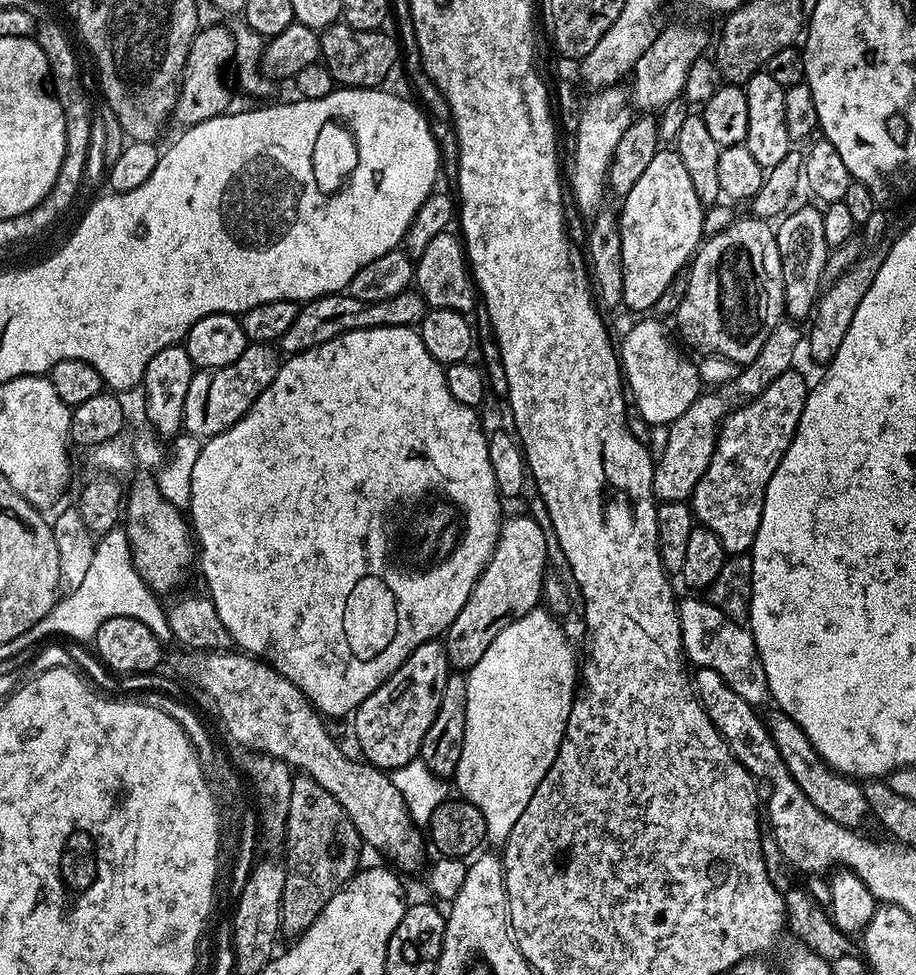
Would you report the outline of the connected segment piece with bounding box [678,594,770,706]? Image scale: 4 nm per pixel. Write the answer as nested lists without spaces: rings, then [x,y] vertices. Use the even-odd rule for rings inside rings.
[[[692,594],[689,600],[681,599],[680,609],[680,637],[684,647],[684,655],[689,661],[693,660],[696,668],[709,668],[718,670],[722,678],[732,689],[742,694],[746,702],[753,706],[769,703],[770,693],[766,682],[766,670],[760,661],[756,643],[751,631],[743,623],[726,618],[718,606],[711,604],[707,598]]]

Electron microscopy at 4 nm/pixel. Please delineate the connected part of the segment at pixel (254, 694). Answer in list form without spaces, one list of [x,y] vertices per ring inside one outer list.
[[[229,650],[229,651],[193,651],[191,654],[184,654],[186,656],[182,657],[180,660],[180,672],[184,676],[189,676],[206,695],[212,699],[212,704],[216,707],[216,712],[220,715],[220,720],[224,723],[224,728],[237,740],[240,744],[249,744],[252,750],[255,750],[260,754],[267,754],[269,756],[276,757],[277,760],[284,761],[289,768],[293,770],[302,770],[303,775],[314,778],[314,782],[318,782],[318,786],[322,786],[322,790],[330,790],[330,794],[334,794],[334,798],[338,798],[338,802],[342,806],[342,810],[346,810],[346,814],[350,818],[350,822],[354,822],[354,830],[358,830],[361,841],[365,845],[368,844],[372,848],[377,848],[384,856],[389,856],[393,860],[391,863],[395,865],[401,873],[404,872],[416,872],[425,867],[426,859],[424,860],[424,844],[426,848],[426,840],[422,835],[421,829],[415,820],[412,819],[411,814],[407,810],[406,802],[403,801],[402,794],[398,792],[398,787],[394,786],[391,775],[385,769],[375,768],[374,765],[365,762],[363,759],[355,758],[356,760],[351,760],[342,749],[336,745],[336,740],[334,737],[328,733],[328,728],[323,724],[325,721],[322,719],[321,713],[317,712],[313,708],[312,703],[308,701],[302,694],[302,690],[298,690],[298,686],[294,686],[294,682],[290,682],[282,674],[278,674],[272,669],[272,665],[254,656],[247,655],[239,650]]]

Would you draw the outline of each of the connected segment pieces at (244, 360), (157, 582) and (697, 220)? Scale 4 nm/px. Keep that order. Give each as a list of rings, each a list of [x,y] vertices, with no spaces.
[[[249,343],[248,348],[242,350],[242,354],[238,354],[238,358],[234,358],[234,362],[230,362],[230,366],[202,368],[193,371],[190,390],[186,390],[183,431],[201,438],[207,438],[230,430],[247,414],[250,406],[254,406],[254,402],[258,402],[262,390],[266,390],[266,386],[270,386],[270,382],[274,382],[281,363],[281,353],[273,345]]]
[[[151,475],[140,476],[132,485],[127,485],[126,503],[122,508],[122,527],[128,536],[134,566],[140,577],[148,583],[148,587],[157,594],[175,593],[177,591],[175,588],[187,578],[188,567],[191,564],[193,567],[194,564],[194,533],[185,513],[160,493],[160,488]]]
[[[658,150],[646,166],[642,178],[634,182],[634,190],[622,198],[624,209],[619,209],[620,237],[622,238],[622,301],[626,309],[633,308],[636,314],[644,314],[664,296],[664,291],[676,280],[676,275],[685,271],[686,265],[695,256],[702,243],[704,232],[705,205],[701,204],[698,194],[694,194],[694,186],[690,183],[690,174],[686,174],[686,166],[682,166],[682,158],[674,150]]]

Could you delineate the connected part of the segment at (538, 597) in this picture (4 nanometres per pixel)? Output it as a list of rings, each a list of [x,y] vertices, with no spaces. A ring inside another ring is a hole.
[[[512,516],[500,525],[500,536],[496,540],[496,548],[492,552],[490,562],[482,570],[478,582],[474,582],[474,590],[470,590],[470,598],[466,598],[466,606],[454,618],[448,627],[443,639],[448,665],[455,671],[467,672],[482,658],[490,642],[509,624],[510,621],[528,613],[531,608],[541,603],[544,591],[546,572],[544,567],[548,564],[548,540],[546,528],[543,523],[531,520],[528,516]]]

